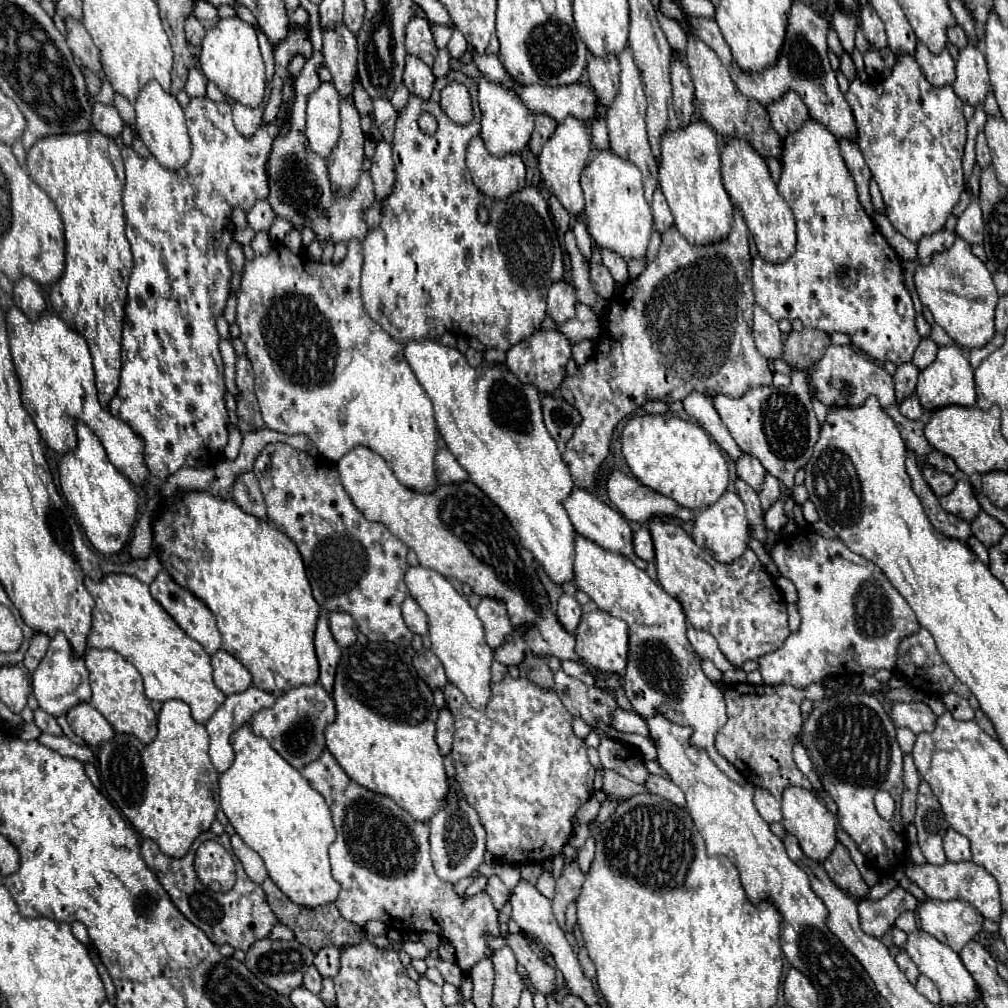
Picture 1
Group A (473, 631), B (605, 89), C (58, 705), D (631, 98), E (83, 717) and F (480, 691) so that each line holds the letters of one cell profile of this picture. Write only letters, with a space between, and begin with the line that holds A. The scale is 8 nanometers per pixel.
A F
B
C
D
E

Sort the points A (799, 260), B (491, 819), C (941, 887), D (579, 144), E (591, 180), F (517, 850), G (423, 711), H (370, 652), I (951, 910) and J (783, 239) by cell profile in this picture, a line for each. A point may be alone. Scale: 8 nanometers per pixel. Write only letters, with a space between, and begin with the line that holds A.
A
B F
C
D
E
G H
I
J

